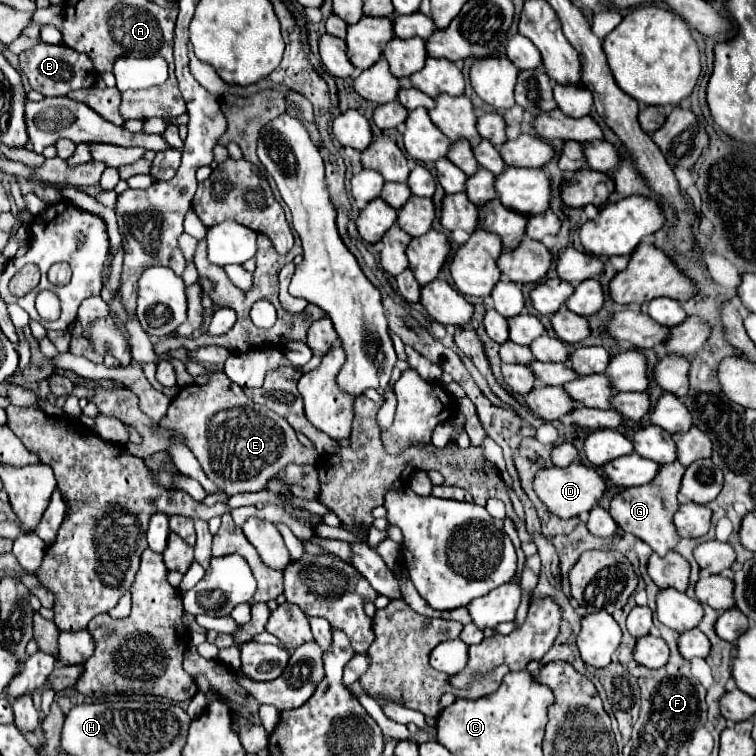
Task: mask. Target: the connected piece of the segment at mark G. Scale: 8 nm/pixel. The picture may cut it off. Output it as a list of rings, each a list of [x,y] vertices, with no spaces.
[[[674,461],[670,465],[662,465],[658,469],[658,477],[654,477],[654,481],[642,485],[642,487],[630,487],[630,489],[624,489],[622,493],[618,493],[618,497],[614,497],[610,501],[610,515],[614,517],[616,525],[626,531],[626,533],[632,533],[636,537],[640,537],[642,541],[646,541],[654,553],[658,555],[666,555],[670,549],[674,549],[674,545],[678,543],[678,533],[674,529],[674,523],[672,523],[672,515],[676,513],[678,509],[678,489],[680,489],[680,481],[682,481],[682,475],[684,475],[684,467]]]

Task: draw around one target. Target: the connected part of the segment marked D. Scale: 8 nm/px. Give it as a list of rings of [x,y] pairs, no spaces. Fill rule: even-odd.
[[[570,463],[564,469],[544,467],[534,475],[532,485],[538,499],[548,507],[550,513],[556,513],[560,519],[570,519],[580,513],[588,513],[596,505],[596,501],[604,495],[604,489],[606,489],[606,481],[596,469],[584,467],[580,463]]]

